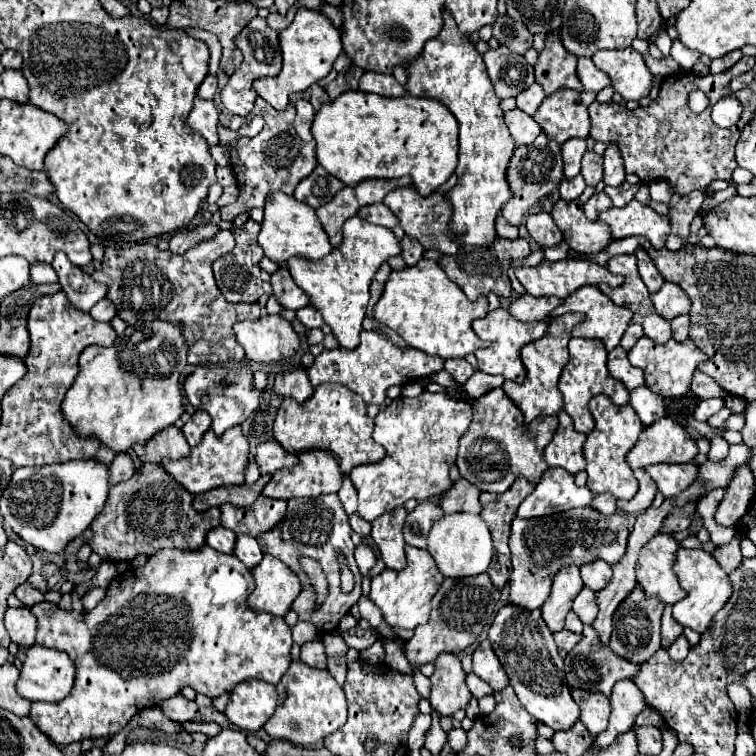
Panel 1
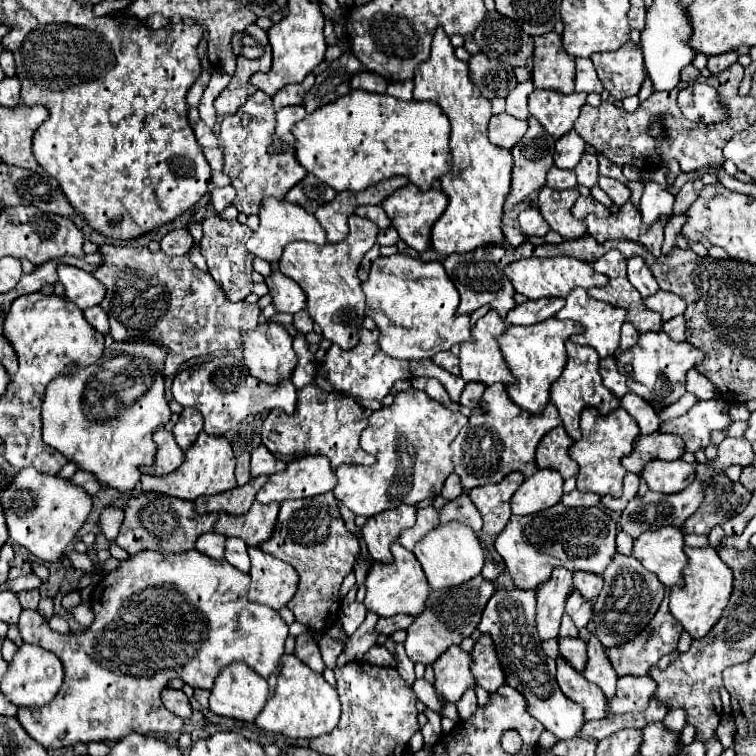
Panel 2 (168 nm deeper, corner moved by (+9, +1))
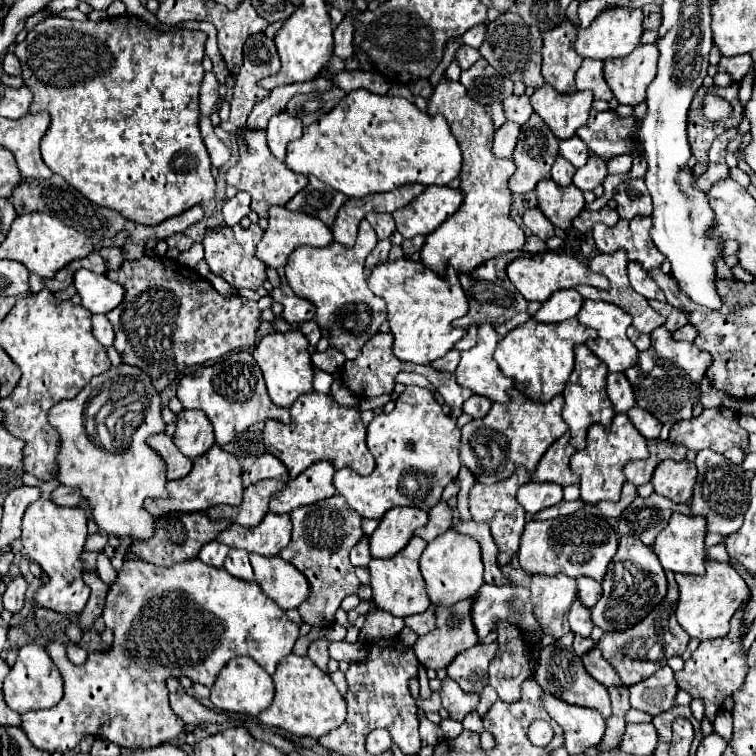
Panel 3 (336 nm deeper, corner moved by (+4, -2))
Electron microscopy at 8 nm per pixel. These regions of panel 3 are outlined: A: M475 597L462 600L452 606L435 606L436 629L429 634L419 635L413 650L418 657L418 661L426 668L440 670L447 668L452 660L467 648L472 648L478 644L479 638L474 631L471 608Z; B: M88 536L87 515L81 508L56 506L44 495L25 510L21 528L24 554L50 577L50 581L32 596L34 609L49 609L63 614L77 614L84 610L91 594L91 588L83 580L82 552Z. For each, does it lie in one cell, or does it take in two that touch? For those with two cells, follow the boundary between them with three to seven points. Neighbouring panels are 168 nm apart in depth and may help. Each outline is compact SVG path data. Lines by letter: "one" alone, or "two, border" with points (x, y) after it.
A: one
B: one

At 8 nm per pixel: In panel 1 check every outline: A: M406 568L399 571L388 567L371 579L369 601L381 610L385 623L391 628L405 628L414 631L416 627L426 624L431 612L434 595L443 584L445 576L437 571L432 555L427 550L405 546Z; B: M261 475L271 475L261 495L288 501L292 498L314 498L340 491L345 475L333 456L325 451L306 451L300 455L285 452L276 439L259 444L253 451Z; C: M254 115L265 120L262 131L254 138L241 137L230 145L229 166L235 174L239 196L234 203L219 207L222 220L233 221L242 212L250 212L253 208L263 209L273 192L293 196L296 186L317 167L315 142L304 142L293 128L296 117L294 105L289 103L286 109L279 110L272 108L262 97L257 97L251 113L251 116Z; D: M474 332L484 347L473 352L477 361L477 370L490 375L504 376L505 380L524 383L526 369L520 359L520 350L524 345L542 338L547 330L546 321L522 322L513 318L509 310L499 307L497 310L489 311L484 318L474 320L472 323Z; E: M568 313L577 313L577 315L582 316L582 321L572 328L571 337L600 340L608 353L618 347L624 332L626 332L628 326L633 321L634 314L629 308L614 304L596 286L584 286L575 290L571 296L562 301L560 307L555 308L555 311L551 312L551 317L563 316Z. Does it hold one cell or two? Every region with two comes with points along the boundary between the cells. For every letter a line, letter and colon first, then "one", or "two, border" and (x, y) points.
A: one
B: two, border (298, 455), (297, 461), (291, 467), (279, 469), (270, 474)
C: one
D: one
E: one

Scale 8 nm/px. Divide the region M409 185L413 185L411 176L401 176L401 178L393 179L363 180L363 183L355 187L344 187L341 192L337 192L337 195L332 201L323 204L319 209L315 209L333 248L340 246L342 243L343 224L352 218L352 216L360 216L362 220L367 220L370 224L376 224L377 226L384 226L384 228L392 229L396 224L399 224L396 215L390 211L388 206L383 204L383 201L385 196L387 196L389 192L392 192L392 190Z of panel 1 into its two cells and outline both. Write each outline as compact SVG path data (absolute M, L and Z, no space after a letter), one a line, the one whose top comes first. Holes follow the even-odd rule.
M411 176L363 180L363 183L355 187L344 187L341 192L337 192L332 201L315 209L333 248L342 243L343 224L352 216L357 216L360 208L383 203L389 192L409 185L413 185Z
M383 203L363 206L363 208L360 208L360 211L358 211L357 216L360 216L362 220L367 220L370 224L384 226L384 228L392 229L396 224L399 224L396 215Z

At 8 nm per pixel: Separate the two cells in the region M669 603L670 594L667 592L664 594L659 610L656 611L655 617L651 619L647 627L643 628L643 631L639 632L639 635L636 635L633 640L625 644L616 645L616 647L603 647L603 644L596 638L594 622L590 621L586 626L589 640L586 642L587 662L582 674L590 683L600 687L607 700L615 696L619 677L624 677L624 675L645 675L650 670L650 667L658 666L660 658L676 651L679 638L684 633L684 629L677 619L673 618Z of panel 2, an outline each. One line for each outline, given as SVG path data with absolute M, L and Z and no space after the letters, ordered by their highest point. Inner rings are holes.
M664 594L663 602L660 604L659 610L656 611L655 617L639 632L635 638L628 643L616 645L616 647L606 648L606 653L611 661L613 669L615 669L618 677L624 675L645 675L650 667L658 666L658 661L664 655L668 655L676 651L680 636L684 633L684 629L677 619L673 618L673 614L669 609L670 594Z
M590 621L586 629L589 633L589 640L586 642L587 662L582 674L590 683L600 687L600 690L603 691L603 694L608 700L615 696L616 684L619 677L615 669L613 669L611 661L609 661L606 648L596 638L595 623Z

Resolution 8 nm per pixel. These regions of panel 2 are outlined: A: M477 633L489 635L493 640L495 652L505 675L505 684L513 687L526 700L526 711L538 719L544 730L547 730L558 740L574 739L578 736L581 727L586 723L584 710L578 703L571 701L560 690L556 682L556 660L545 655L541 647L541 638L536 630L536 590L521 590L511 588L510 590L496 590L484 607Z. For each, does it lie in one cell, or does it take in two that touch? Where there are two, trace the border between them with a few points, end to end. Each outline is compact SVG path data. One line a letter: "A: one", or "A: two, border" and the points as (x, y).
A: one

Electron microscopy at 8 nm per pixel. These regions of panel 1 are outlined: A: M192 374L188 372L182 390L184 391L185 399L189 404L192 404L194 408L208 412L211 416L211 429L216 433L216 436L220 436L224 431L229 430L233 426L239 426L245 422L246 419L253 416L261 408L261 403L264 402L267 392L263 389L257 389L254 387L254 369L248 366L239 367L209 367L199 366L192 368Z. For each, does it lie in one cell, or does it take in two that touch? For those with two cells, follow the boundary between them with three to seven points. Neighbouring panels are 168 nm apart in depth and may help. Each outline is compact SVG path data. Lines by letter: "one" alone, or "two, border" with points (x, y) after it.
A: one

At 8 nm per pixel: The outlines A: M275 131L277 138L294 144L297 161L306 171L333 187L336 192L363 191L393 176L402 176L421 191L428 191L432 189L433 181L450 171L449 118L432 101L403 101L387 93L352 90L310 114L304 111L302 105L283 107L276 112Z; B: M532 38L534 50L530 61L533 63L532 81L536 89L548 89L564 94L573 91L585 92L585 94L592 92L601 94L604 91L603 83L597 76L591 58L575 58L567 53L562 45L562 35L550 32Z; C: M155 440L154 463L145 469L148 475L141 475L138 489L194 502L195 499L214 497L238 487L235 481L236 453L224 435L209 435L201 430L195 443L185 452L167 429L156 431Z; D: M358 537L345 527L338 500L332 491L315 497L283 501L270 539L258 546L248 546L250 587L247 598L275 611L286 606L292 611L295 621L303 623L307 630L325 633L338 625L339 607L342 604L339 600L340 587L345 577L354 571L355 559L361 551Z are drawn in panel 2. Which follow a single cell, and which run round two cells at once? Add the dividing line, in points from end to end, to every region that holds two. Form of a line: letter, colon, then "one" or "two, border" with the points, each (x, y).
A: two, border (308, 114), (291, 128), (295, 139), (294, 143)
B: two, border (576, 58), (573, 79), (574, 90)
C: two, border (184, 452), (182, 463), (170, 473), (162, 475), (149, 474)
D: two, border (257, 546), (264, 552), (285, 561), (295, 571), (297, 588), (287, 605)

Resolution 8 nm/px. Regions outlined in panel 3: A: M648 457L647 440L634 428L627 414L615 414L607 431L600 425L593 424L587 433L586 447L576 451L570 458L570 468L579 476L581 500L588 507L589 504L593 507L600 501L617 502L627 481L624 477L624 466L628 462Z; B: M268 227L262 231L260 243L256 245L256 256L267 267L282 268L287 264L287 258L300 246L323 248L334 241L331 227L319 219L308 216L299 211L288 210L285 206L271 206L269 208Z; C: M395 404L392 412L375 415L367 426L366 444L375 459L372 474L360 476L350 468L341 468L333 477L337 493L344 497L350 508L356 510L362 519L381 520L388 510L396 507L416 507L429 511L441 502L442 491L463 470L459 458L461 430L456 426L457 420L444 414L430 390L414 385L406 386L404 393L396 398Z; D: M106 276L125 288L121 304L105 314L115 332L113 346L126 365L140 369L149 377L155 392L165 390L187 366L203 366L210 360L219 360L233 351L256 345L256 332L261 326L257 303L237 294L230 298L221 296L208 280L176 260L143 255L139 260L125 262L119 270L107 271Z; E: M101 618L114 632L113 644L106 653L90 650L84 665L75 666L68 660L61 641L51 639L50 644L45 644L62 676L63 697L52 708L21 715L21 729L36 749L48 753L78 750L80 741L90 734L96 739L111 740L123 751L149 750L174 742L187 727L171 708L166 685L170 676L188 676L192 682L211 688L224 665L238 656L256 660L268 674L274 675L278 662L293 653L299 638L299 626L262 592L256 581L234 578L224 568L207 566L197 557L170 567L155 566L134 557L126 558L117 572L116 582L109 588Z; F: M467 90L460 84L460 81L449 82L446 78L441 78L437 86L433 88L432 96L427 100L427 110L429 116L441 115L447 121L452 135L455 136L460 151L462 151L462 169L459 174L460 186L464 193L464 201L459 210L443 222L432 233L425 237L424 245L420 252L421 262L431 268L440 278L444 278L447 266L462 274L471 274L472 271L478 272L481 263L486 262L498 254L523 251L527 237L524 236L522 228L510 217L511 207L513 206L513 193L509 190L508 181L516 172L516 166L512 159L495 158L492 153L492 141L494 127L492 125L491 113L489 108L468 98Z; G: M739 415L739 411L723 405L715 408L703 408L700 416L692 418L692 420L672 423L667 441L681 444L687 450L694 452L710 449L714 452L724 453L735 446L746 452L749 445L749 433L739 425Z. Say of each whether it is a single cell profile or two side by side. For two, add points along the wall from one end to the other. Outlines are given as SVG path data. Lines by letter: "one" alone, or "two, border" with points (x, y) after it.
A: one
B: one
C: one
D: one
E: one
F: one
G: one

